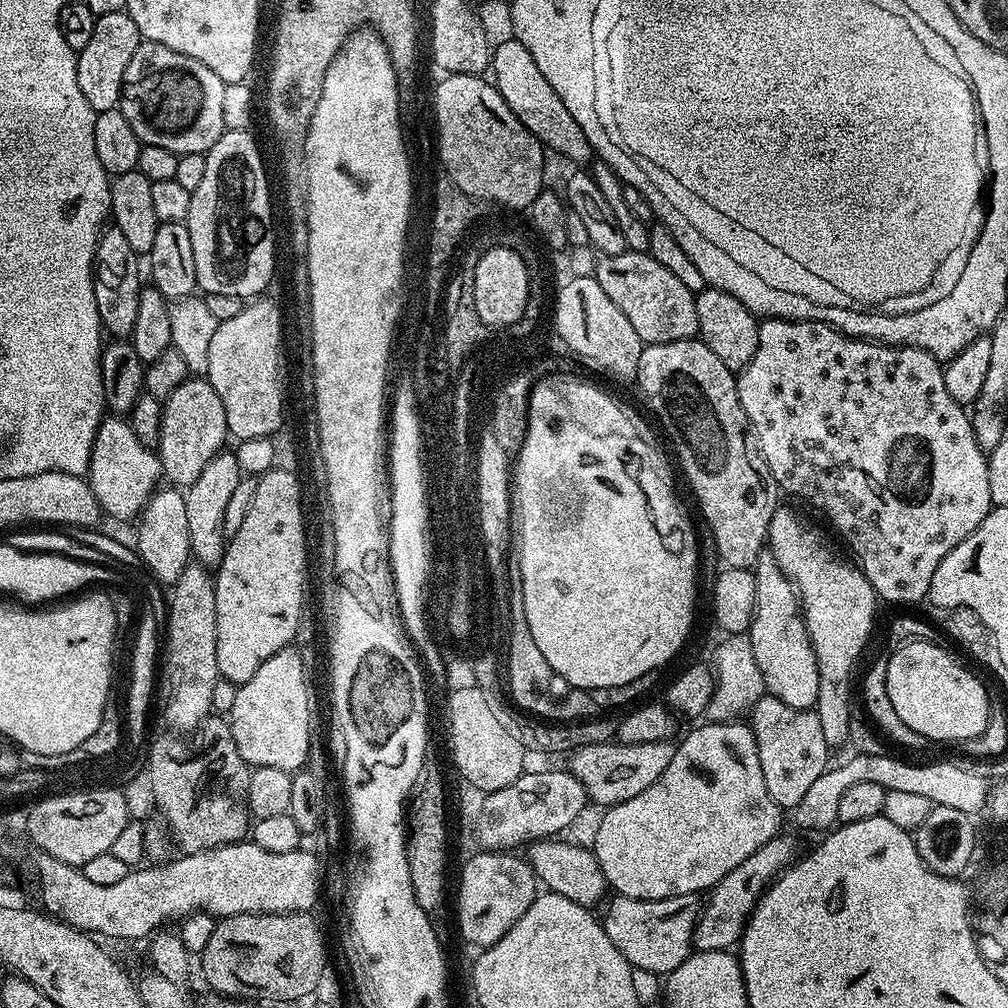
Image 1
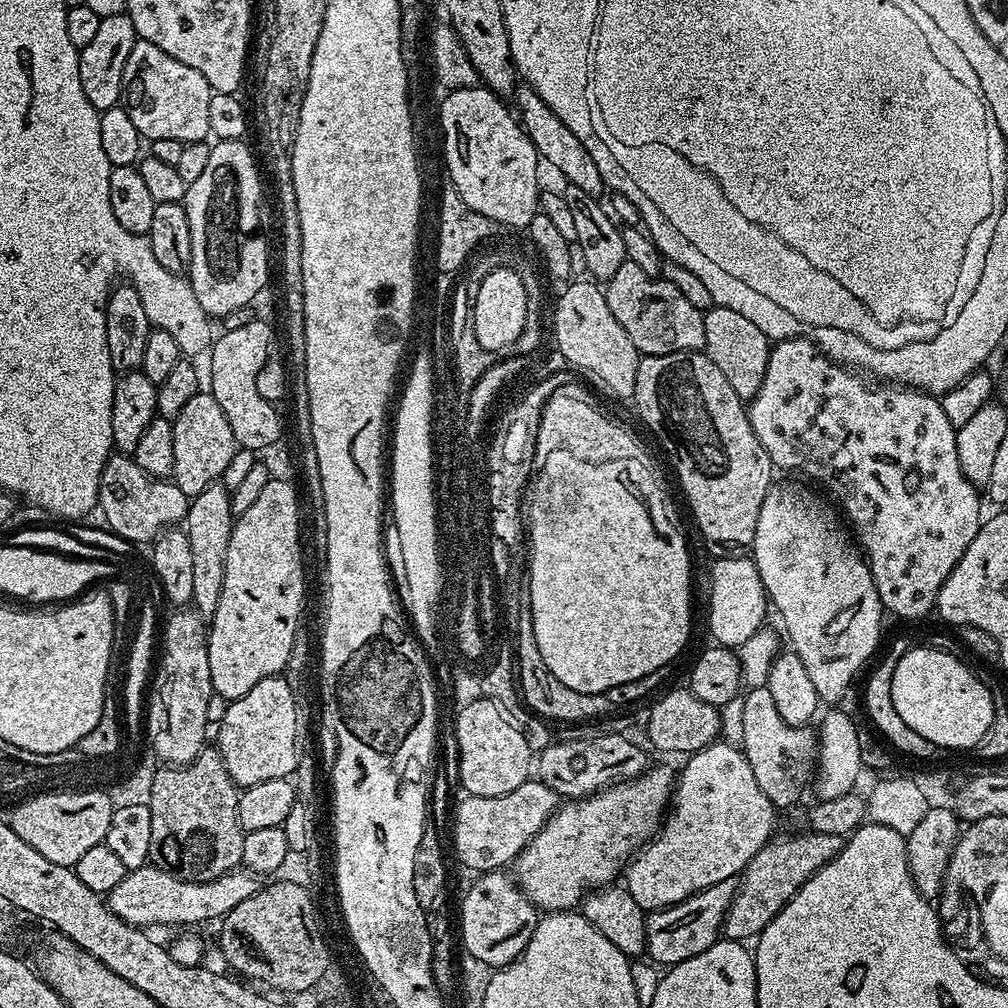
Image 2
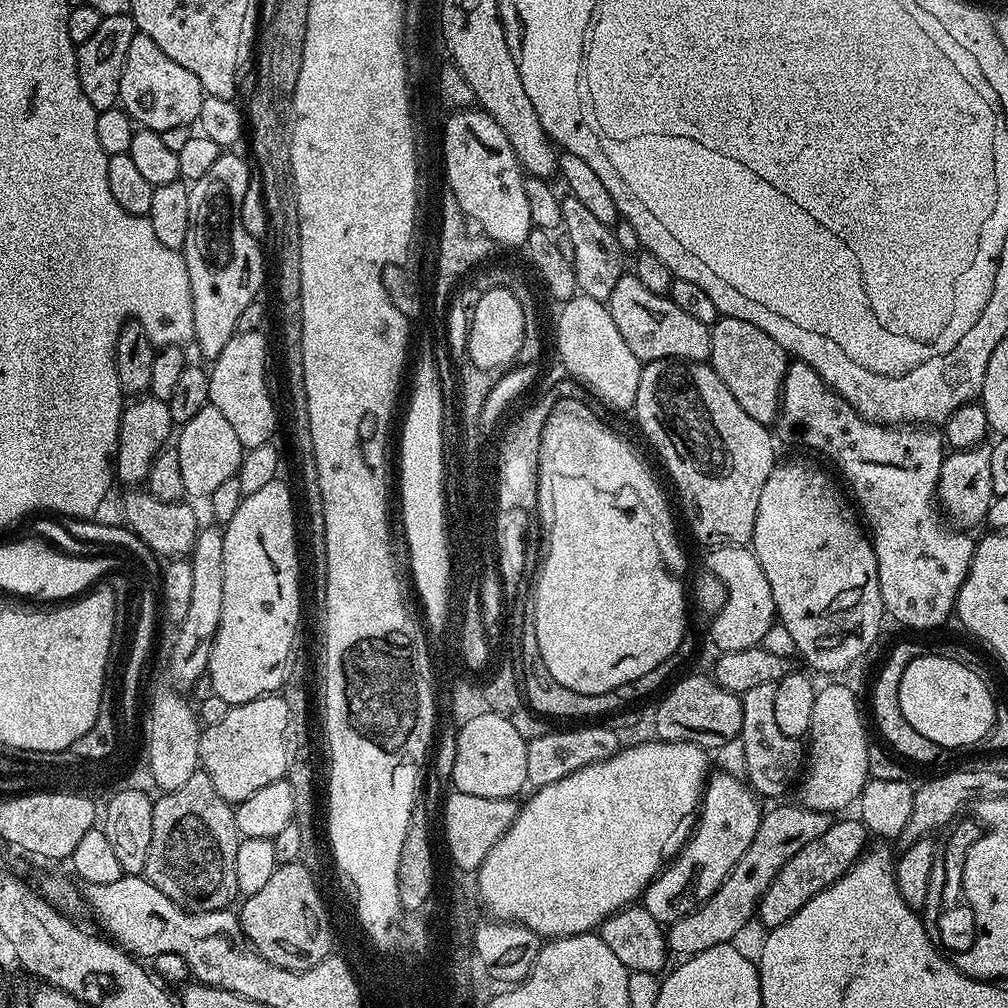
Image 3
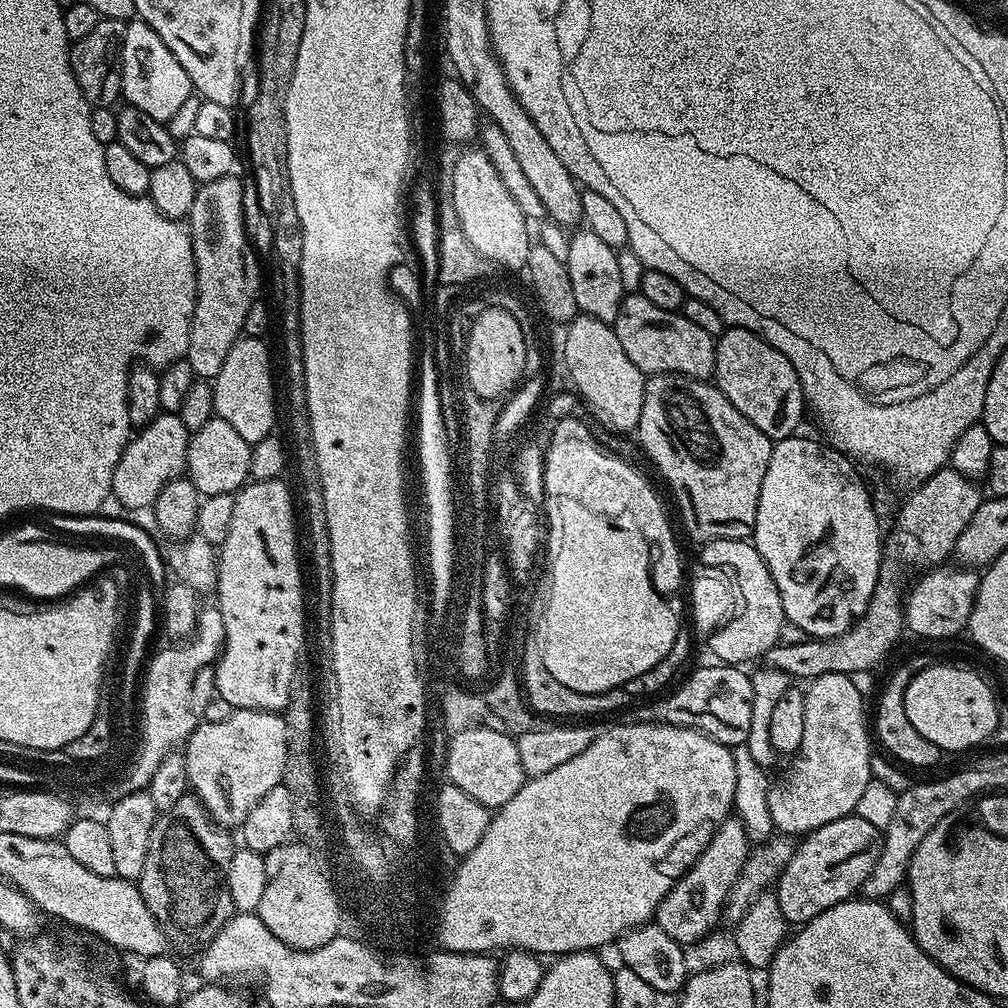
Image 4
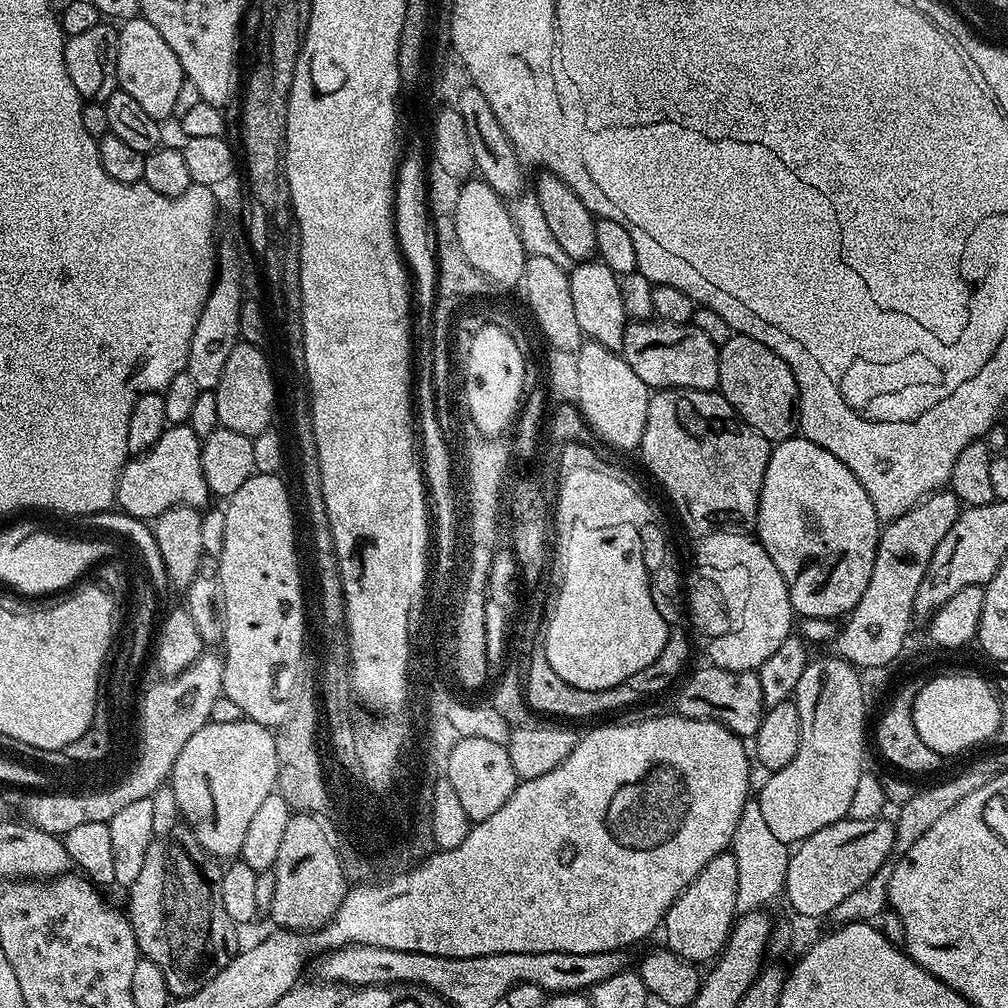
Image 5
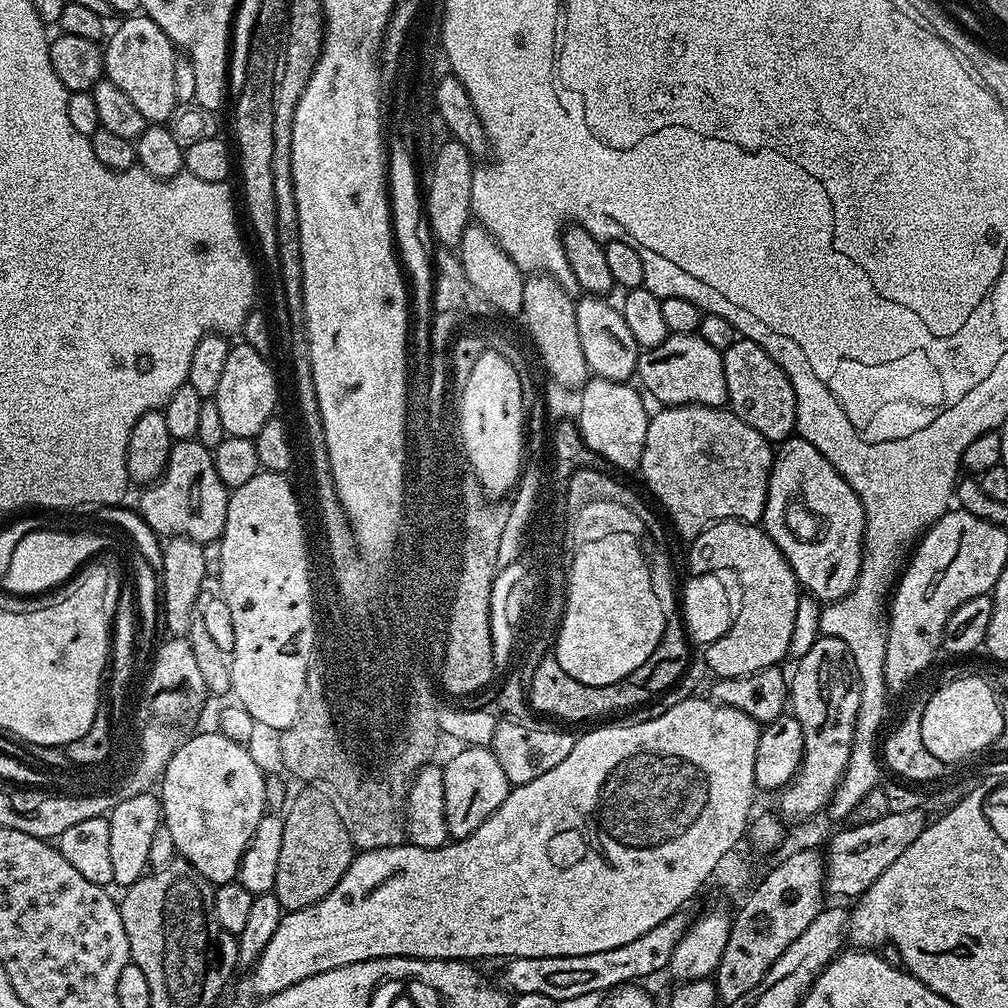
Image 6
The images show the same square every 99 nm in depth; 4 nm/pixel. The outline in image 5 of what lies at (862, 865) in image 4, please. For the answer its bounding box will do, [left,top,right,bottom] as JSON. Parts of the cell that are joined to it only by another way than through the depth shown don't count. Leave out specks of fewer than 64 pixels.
[783,818,897,917]

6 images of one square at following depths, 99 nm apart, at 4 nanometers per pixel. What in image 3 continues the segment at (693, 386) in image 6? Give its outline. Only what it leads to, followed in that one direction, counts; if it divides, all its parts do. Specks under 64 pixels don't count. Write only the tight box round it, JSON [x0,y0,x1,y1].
[606,274,712,362]

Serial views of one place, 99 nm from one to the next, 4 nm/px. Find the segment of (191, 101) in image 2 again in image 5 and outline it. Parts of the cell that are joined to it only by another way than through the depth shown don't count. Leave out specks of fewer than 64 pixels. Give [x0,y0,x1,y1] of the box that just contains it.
[116,18,184,122]

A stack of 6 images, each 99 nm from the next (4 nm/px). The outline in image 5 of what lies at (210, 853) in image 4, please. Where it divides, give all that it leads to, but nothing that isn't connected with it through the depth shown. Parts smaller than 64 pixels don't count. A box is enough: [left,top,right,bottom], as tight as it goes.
[126,826,238,997]

